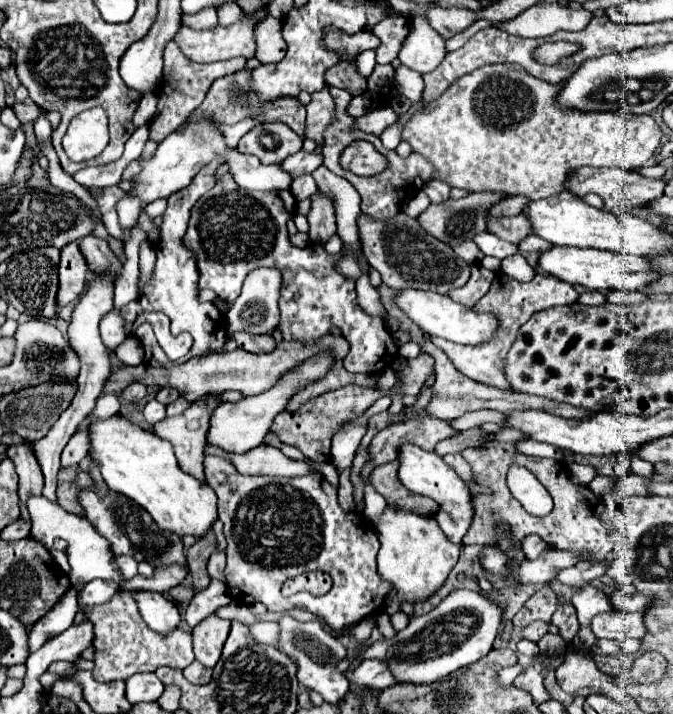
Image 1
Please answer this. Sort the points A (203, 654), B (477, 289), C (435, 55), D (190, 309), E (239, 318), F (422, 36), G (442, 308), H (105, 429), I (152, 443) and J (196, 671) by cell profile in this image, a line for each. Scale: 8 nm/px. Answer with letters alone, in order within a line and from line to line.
A
B
C F
D
E
G
H I
J

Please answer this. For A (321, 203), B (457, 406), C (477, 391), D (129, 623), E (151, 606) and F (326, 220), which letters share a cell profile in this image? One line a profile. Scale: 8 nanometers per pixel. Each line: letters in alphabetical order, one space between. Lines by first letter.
A F
B C
D
E

